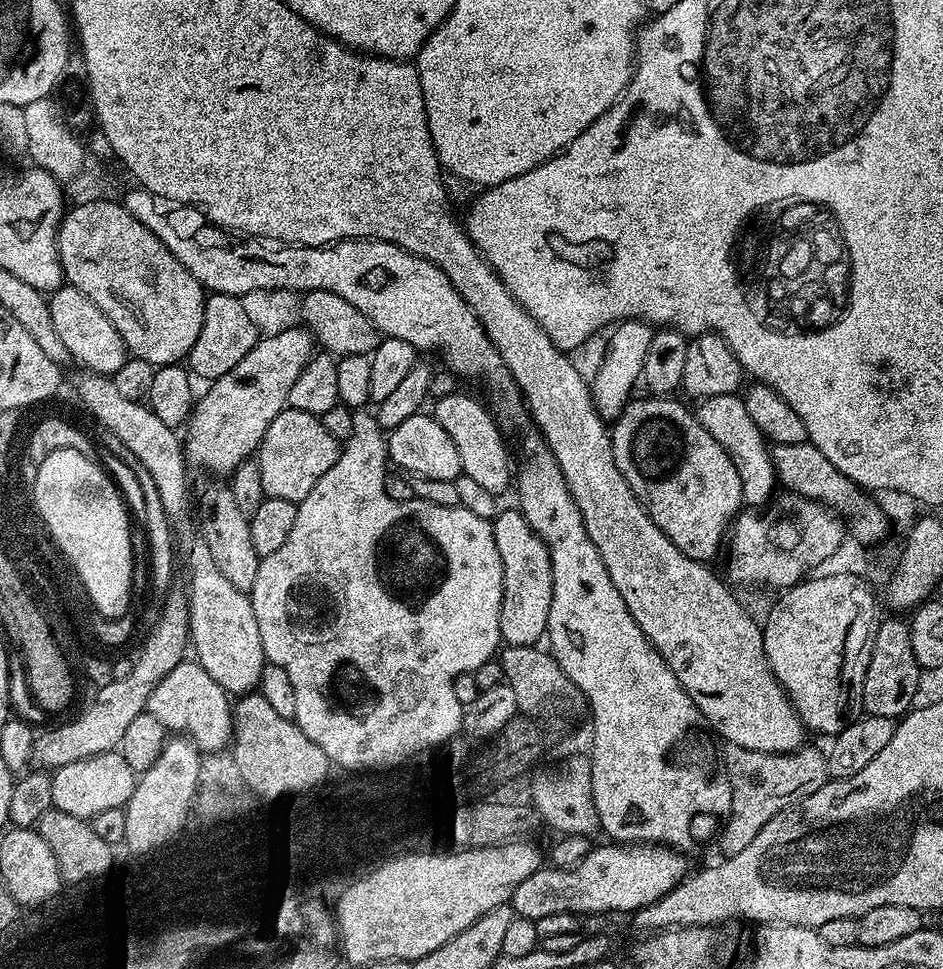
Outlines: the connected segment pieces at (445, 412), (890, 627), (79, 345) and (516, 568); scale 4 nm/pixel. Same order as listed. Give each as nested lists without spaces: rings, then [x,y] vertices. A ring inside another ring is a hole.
[[[455,390],[446,397],[436,398],[434,405],[436,405],[434,415],[438,426],[442,426],[446,434],[450,434],[458,450],[458,462],[462,475],[477,480],[486,490],[503,494],[513,483],[514,468],[513,465],[512,468],[508,465],[508,452],[504,446],[500,428],[496,425],[497,417],[462,390]]]
[[[892,614],[889,620],[881,619],[872,634],[872,653],[865,663],[860,688],[858,684],[858,700],[864,703],[863,711],[870,716],[881,716],[896,720],[903,717],[911,709],[914,690],[918,687],[922,669],[914,658],[914,650],[910,646],[909,621],[899,615]]]
[[[61,286],[48,296],[50,306],[50,319],[54,322],[54,330],[58,333],[58,338],[66,345],[69,357],[73,361],[84,364],[87,371],[98,372],[101,376],[112,377],[118,370],[122,370],[124,363],[130,359],[130,353],[124,339],[114,330],[110,318],[86,298],[78,290]]]
[[[515,507],[497,511],[492,521],[494,546],[502,557],[502,610],[500,639],[507,647],[531,648],[545,639],[550,622],[550,602],[554,594],[554,578],[548,548]]]

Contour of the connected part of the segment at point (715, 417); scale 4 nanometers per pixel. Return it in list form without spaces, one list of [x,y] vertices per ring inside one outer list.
[[[730,394],[711,396],[709,400],[699,401],[694,411],[698,422],[710,434],[710,438],[714,438],[714,442],[718,442],[722,450],[726,450],[730,462],[734,462],[734,470],[738,470],[738,478],[742,482],[744,504],[752,510],[763,509],[773,499],[778,481],[772,465],[769,441],[765,440],[762,430],[754,426],[754,418],[750,418],[743,399],[739,395]]]

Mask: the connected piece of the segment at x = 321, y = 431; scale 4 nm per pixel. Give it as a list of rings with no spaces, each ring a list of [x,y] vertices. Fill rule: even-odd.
[[[285,407],[283,412],[270,422],[258,449],[258,463],[262,474],[262,490],[265,497],[286,498],[297,502],[306,498],[310,490],[334,466],[340,456],[341,445],[330,438],[319,416],[311,416],[302,410]]]

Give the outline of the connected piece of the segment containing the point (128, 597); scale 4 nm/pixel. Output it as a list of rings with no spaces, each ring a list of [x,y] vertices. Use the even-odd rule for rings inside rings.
[[[55,449],[46,457],[41,465],[36,466],[36,481],[34,482],[33,502],[36,504],[36,512],[40,515],[41,521],[48,530],[52,543],[59,549],[60,555],[71,565],[73,571],[76,572],[78,578],[85,587],[86,594],[89,596],[89,601],[92,607],[100,615],[104,615],[107,619],[118,619],[120,616],[129,615],[130,609],[128,607],[132,604],[132,594],[134,594],[134,587],[132,584],[132,550],[131,550],[131,532],[134,529],[133,525],[128,524],[130,518],[130,511],[128,505],[125,503],[124,497],[121,495],[120,489],[116,487],[115,481],[105,471],[97,461],[90,457],[83,457],[78,450],[70,449]]]

